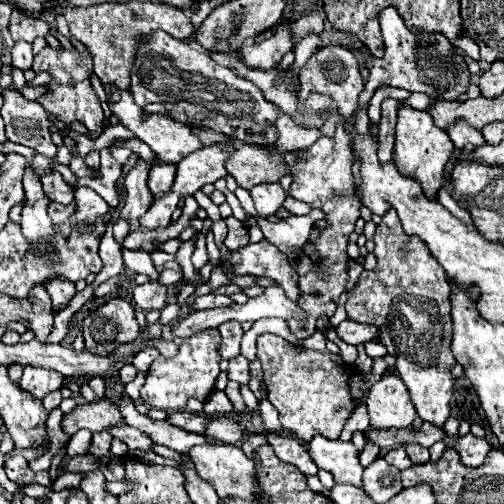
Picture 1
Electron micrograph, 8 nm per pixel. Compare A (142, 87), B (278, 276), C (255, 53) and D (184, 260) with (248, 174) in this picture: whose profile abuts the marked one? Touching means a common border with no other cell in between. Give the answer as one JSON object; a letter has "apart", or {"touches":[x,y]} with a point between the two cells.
{"A":{"touches":[252,143]},"B":"apart","C":"apart","D":"apart"}

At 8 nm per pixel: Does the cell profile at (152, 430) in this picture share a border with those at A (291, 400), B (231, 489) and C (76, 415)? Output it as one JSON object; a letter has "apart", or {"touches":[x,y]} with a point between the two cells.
{"A":"apart","B":{"touches":[196,445]},"C":{"touches":[121,414]}}

